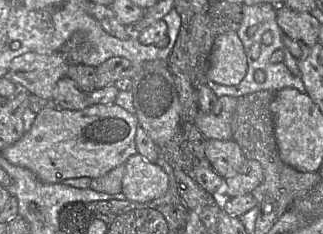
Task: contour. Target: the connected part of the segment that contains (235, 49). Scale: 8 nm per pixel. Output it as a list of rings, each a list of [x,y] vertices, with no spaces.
[[[236,31],[218,35],[213,43],[208,81],[227,86],[238,85],[247,72],[247,57]]]

